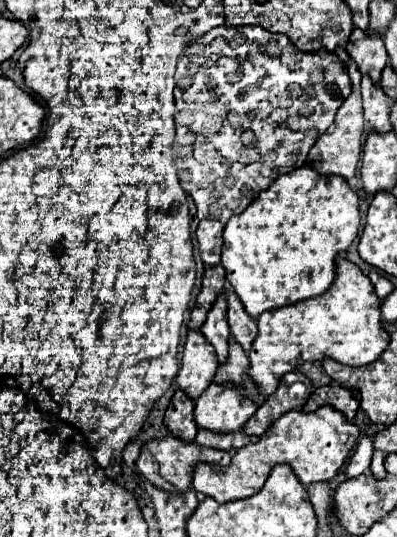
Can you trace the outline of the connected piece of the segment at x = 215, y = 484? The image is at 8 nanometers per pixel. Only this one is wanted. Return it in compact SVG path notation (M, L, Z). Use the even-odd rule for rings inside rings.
M328 405L320 407L314 413L290 411L276 419L276 423L260 437L258 443L250 443L238 449L228 467L216 469L208 463L198 463L192 475L192 485L196 491L202 491L218 503L252 497L262 489L272 467L278 463L290 465L304 487L320 481L330 481L346 465L346 459L352 447L356 445L358 435L360 429L354 423L350 423L340 411Z

